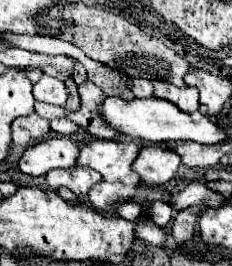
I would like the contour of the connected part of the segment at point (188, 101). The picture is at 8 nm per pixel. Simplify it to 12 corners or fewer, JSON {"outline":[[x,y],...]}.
{"outline":[[153,81],[155,97],[185,113],[199,109],[199,89]]}

